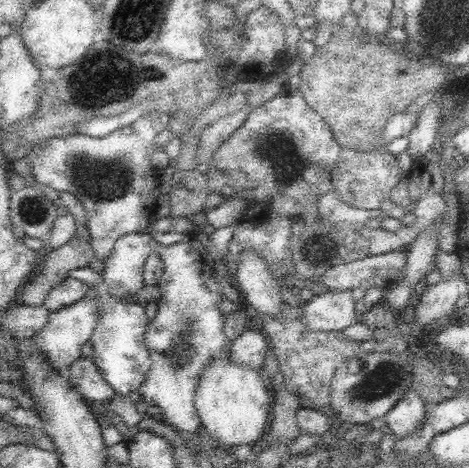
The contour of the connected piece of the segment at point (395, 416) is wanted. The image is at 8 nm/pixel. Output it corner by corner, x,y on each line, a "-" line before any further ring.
412,388
408,390
408,393
384,416
393,437
406,438
416,434
418,428
426,422
426,407
416,391

